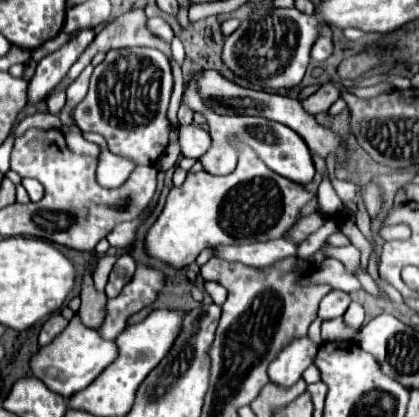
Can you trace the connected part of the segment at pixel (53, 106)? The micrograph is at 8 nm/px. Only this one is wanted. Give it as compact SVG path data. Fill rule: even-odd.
M64 91L50 95L50 97L48 97L48 101L46 101L48 111L50 111L50 113L54 113L54 115L58 115L58 111L64 107L64 103L66 103L66 95L64 95Z

